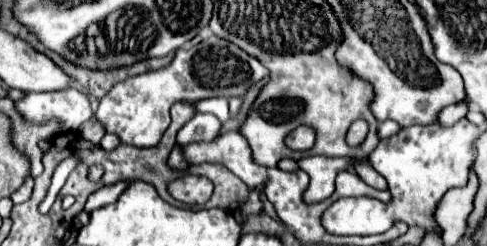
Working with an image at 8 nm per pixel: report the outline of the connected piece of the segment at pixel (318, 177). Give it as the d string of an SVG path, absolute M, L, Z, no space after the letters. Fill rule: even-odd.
M306 157L300 159L298 165L310 175L310 185L304 191L304 201L306 203L316 203L324 201L328 195L334 191L334 179L336 173L342 169L352 169L354 159L328 159L328 157Z

